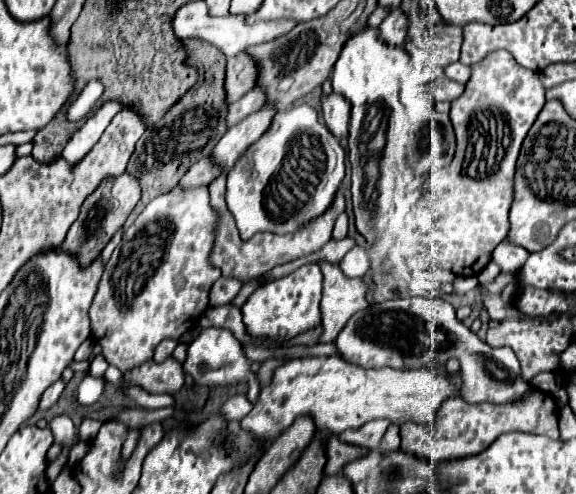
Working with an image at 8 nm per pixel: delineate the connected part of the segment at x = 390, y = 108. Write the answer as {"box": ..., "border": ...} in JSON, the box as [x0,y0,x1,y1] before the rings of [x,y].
{"box":[331,28,415,248],"border":[[[365,28],[343,46],[331,74],[333,92],[345,96],[351,104],[347,148],[351,162],[355,228],[367,240],[367,246],[373,248],[385,236],[385,224],[387,218],[393,216],[397,196],[401,196],[409,178],[415,178],[405,164],[409,118],[405,106],[399,102],[399,78],[407,66],[409,56],[403,48],[383,44],[377,30]]]}

